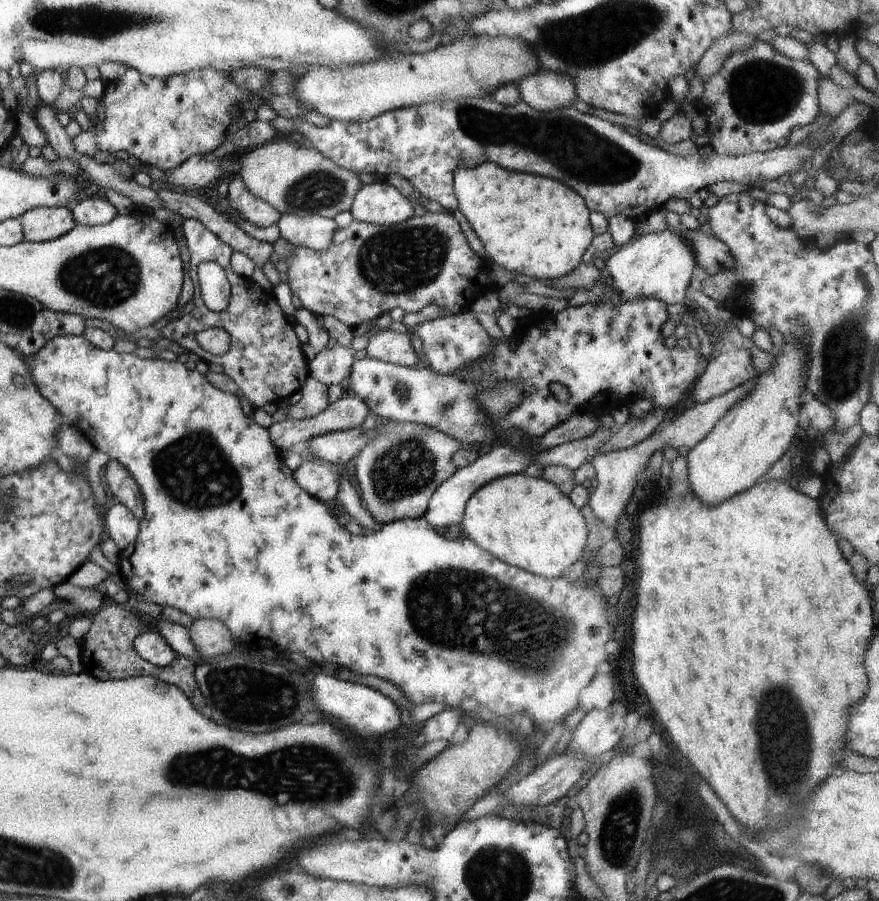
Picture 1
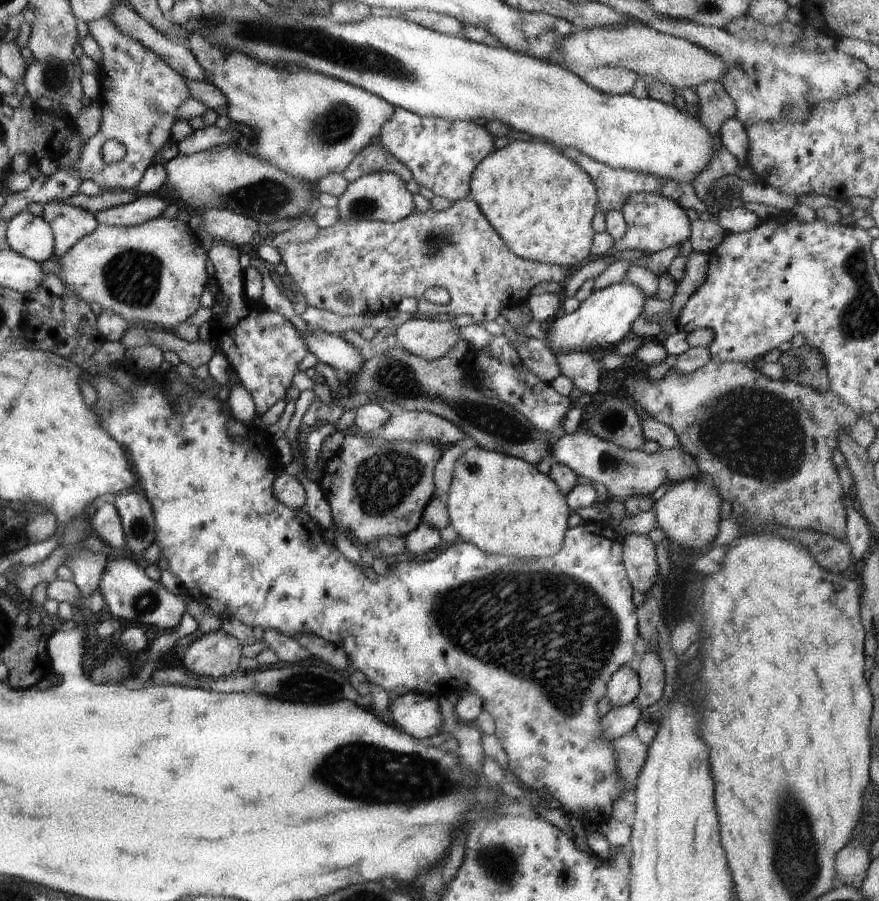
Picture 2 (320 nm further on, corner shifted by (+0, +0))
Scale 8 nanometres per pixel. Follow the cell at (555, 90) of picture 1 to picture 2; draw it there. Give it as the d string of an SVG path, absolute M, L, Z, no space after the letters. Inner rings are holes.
M601 66L588 69L580 78L606 94L621 95L632 93L638 74L627 68Z

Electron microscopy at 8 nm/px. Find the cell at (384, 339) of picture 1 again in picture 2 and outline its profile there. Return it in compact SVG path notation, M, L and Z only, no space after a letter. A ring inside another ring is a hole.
M432 316L412 319L398 325L395 335L397 336L397 342L401 344L401 347L405 351L429 361L446 357L446 354L463 339L460 328L452 324L451 318L443 317L443 319L439 321L434 320Z

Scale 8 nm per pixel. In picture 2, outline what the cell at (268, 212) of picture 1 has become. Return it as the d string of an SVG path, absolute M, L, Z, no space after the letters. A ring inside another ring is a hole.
M228 209L208 210L201 216L200 228L215 242L224 241L237 248L250 243L258 223Z

